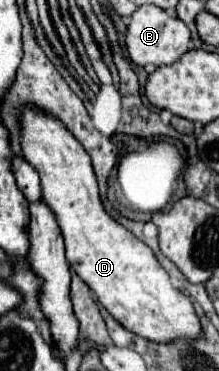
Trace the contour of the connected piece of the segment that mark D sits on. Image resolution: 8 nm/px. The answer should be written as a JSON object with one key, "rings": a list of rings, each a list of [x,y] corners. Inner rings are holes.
{"rings":[[[23,109],[21,125],[23,157],[41,177],[43,201],[55,213],[61,227],[67,261],[97,293],[101,305],[129,331],[151,341],[197,337],[201,325],[191,301],[171,285],[169,275],[157,263],[153,251],[105,211],[91,159],[81,143],[63,127],[63,123],[37,109]]]}

